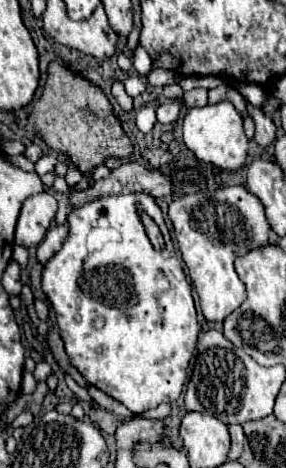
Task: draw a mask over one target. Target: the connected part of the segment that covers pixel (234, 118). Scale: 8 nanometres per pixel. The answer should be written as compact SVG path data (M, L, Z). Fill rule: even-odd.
M230 102L208 104L202 108L188 110L184 118L184 144L188 146L188 150L194 152L198 160L214 164L220 170L236 172L246 162L248 140L242 130L242 116L236 112L236 108Z

